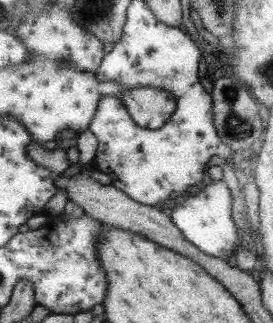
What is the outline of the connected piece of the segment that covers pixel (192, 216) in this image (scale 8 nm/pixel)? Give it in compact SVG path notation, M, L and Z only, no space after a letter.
M214 180L204 189L198 186L184 198L177 199L171 205L171 221L181 230L188 242L202 252L219 259L232 256L240 242L241 231L232 219L232 194L223 180Z

